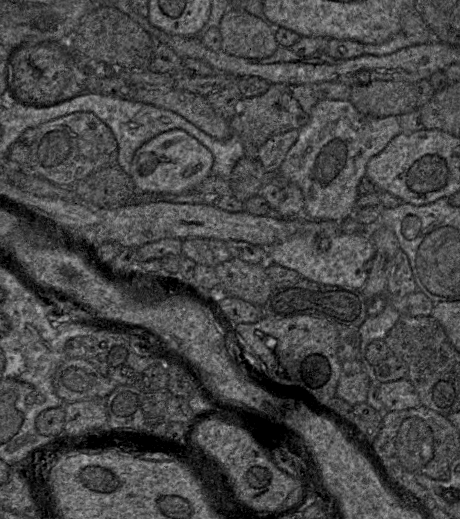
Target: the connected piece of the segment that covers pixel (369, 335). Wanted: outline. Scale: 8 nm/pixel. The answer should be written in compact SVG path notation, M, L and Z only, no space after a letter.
M387 303L384 309L376 315L368 315L364 322L358 327L361 340L361 357L369 343L376 339L384 339L390 329L395 325L400 313Z

